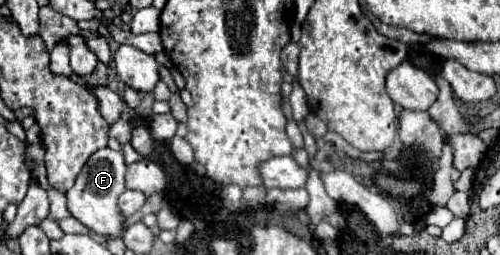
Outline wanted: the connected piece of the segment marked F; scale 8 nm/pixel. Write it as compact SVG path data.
M112 148L96 150L84 164L74 186L66 192L68 212L100 236L106 236L106 238L122 236L126 216L118 212L118 196L124 192L124 172L126 172L126 164L124 164L122 152L116 152Z

